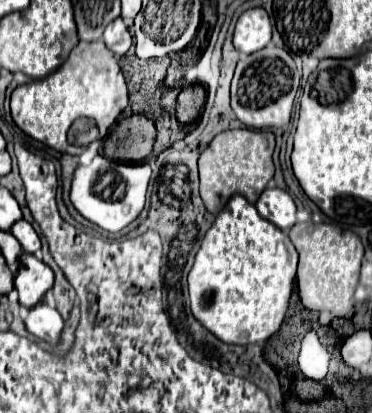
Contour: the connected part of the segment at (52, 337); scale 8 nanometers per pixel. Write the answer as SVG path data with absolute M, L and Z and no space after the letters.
M42 301L24 313L24 325L34 337L56 345L60 339L64 321L56 309L52 309Z

